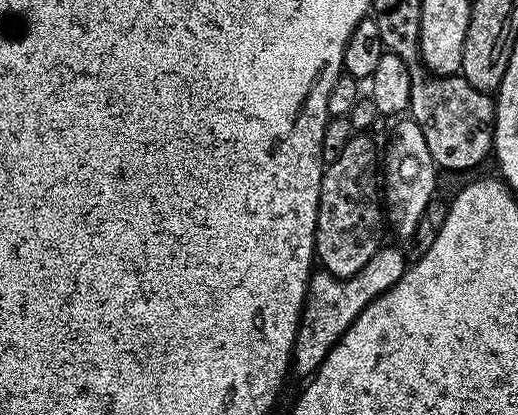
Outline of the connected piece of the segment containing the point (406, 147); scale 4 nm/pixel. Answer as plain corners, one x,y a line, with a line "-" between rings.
409,117
396,123
398,124
394,127
386,147
383,147
385,219
390,230
392,227
397,236
408,239
414,233
427,205
434,198
435,177
439,173
420,126

